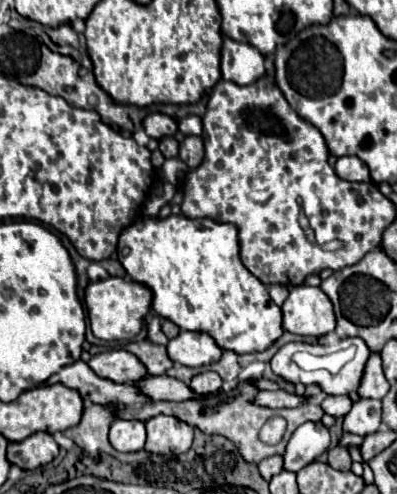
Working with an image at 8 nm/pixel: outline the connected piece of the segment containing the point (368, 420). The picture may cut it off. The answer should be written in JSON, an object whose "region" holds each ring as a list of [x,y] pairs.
{"region":[[[359,400],[343,418],[343,432],[373,434],[381,426],[381,400]]]}

